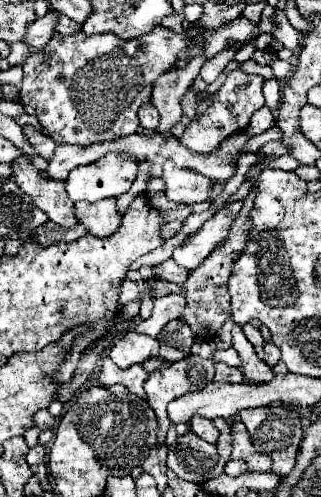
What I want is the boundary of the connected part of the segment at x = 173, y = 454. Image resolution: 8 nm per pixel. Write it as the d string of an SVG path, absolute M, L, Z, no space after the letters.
M192 431L178 435L176 443L168 447L168 469L186 481L210 481L224 473L224 465L226 461L220 459L216 447Z

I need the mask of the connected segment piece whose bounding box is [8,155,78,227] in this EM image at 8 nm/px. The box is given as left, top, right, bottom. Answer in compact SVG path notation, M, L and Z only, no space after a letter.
M16 157L10 163L10 181L14 181L16 185L22 187L22 191L26 195L32 197L34 205L38 205L50 221L64 225L64 227L72 227L76 225L76 217L74 217L74 203L68 199L68 193L64 189L64 181L58 179L48 179L42 175L42 171L38 171L32 161L28 161L28 157Z

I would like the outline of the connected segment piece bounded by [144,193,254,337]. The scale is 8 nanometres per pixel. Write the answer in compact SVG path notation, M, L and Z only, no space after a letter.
M250 193L244 201L242 201L242 211L240 215L234 219L234 225L228 233L228 239L224 239L224 243L220 243L220 247L216 247L216 251L212 251L212 255L208 255L208 261L204 261L200 267L196 267L194 271L190 271L188 279L182 285L176 283L166 283L166 281L144 281L144 287L148 289L150 297L162 297L168 293L178 293L186 297L186 307L184 313L180 315L182 319L192 317L192 333L196 337L214 337L220 327L226 323L226 319L230 319L230 295L228 295L228 277L232 271L234 261L238 259L238 255L244 249L244 241L246 241L246 231L252 227L250 219L248 219L248 211L254 207L254 195Z

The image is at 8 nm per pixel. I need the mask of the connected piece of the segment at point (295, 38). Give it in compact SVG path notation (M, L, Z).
M282 11L276 13L276 21L278 21L278 27L272 31L272 35L276 35L276 39L286 47L290 49L292 53L298 53L300 51L300 31L294 29L288 21L286 21L286 15Z

